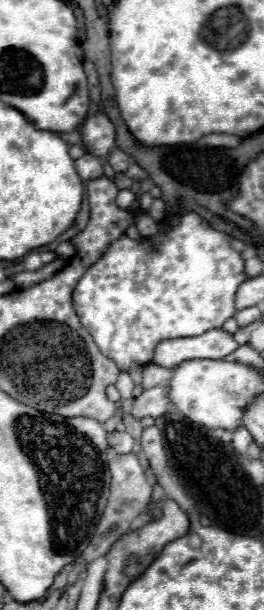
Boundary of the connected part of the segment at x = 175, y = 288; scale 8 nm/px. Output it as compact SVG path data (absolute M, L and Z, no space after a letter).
M186 212L176 228L160 222L160 232L146 242L134 242L128 236L122 236L122 240L110 244L104 256L88 268L74 288L74 308L84 328L94 336L98 348L102 348L120 370L130 370L132 362L150 362L156 344L162 340L198 336L222 328L222 324L236 314L234 296L244 280L244 260L232 250L230 236L206 226L196 212Z

